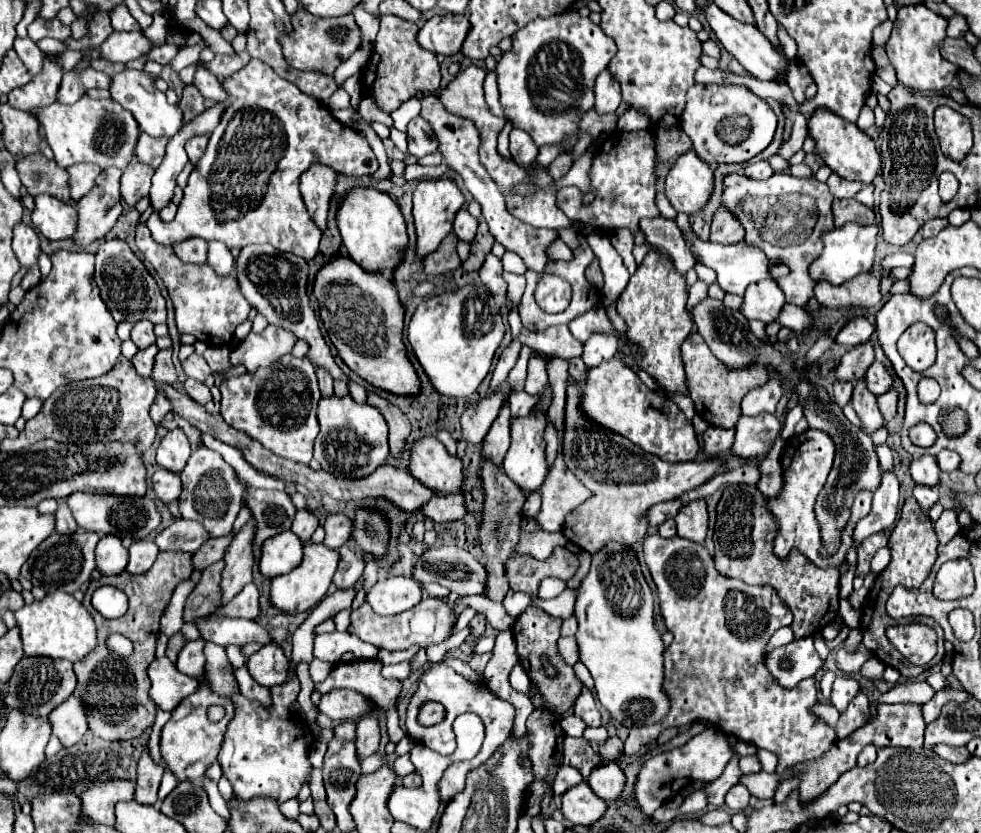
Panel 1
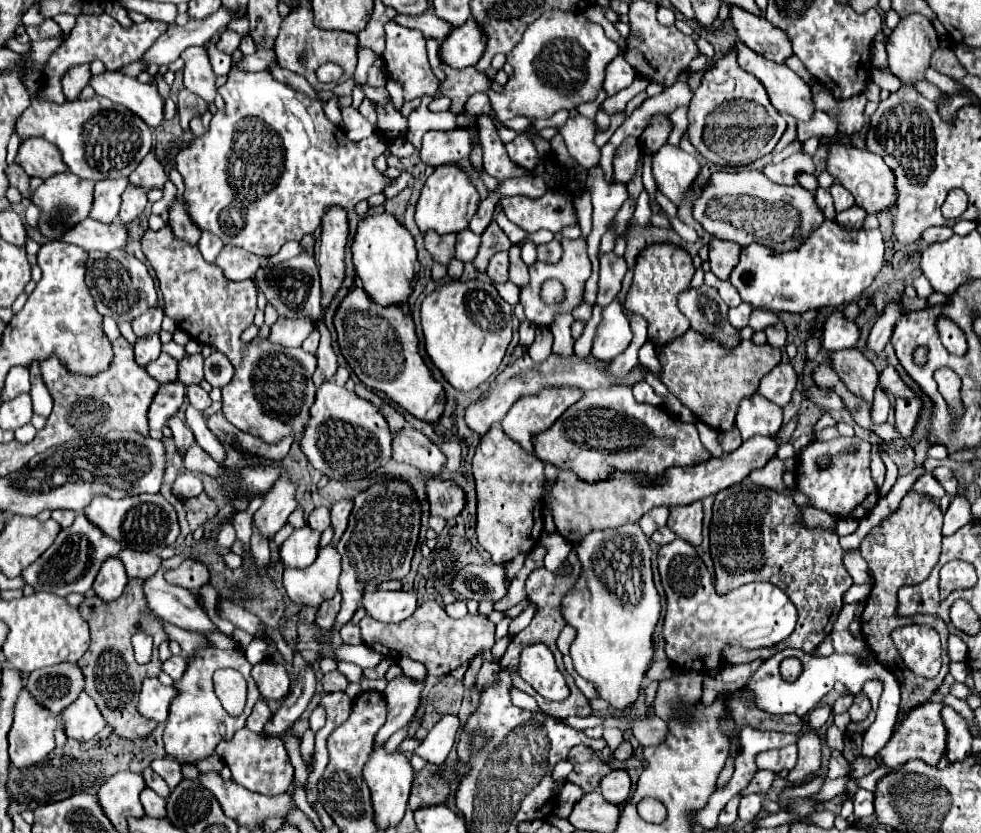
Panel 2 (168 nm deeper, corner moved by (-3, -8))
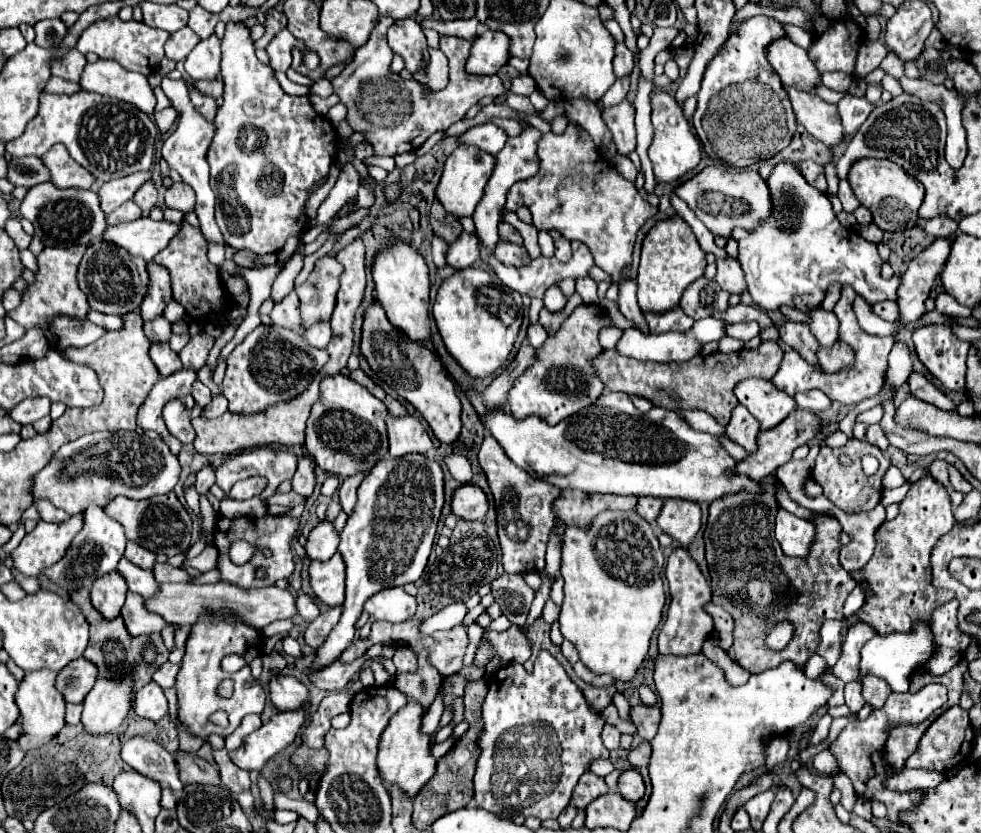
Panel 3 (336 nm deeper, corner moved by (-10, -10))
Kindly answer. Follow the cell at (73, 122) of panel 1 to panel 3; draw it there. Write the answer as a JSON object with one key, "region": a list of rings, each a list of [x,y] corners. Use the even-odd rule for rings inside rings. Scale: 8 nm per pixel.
{"region":[[[42,92],[40,96],[40,110],[38,114],[28,122],[22,136],[10,140],[6,144],[6,152],[10,156],[44,156],[54,144],[64,144],[70,152],[70,156],[84,166],[98,182],[108,182],[112,178],[122,178],[132,172],[150,170],[154,164],[154,140],[156,140],[158,128],[152,122],[148,114],[138,110],[132,104],[126,104],[122,100],[114,100],[100,94],[90,92],[76,92],[72,96],[66,94],[48,94]]]}

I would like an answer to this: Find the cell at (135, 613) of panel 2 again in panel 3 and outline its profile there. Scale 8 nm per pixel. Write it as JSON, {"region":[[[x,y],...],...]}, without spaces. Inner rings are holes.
{"region":[[[86,588],[74,590],[74,592],[70,594],[70,598],[72,598],[72,602],[82,610],[82,614],[86,616],[86,620],[88,620],[88,624],[90,624],[90,642],[88,642],[88,648],[86,648],[86,652],[84,652],[84,658],[86,658],[86,660],[92,660],[92,662],[98,666],[100,678],[106,678],[106,676],[110,676],[110,678],[124,676],[126,672],[132,670],[132,664],[136,664],[134,692],[136,692],[136,688],[142,688],[144,684],[148,684],[148,682],[152,680],[152,674],[156,672],[156,668],[160,668],[160,666],[168,660],[168,654],[170,654],[168,648],[166,648],[164,642],[162,642],[162,636],[160,636],[160,634],[154,634],[154,636],[138,636],[138,638],[132,638],[132,636],[126,632],[126,626],[122,624],[122,618],[120,618],[120,616],[114,618],[114,620],[104,620],[102,614],[92,608],[90,596],[88,596],[88,590],[86,590]],[[148,642],[152,642],[154,646],[160,648],[160,660],[156,660],[156,662],[152,662],[152,664],[148,664],[148,662],[142,658],[142,650],[144,650],[144,646],[146,646]]]}

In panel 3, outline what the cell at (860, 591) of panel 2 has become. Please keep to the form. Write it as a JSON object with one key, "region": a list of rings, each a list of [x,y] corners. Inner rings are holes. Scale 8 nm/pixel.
{"region":[[[856,586],[856,588],[850,592],[850,596],[846,598],[846,604],[844,604],[844,616],[848,618],[848,616],[852,616],[856,610],[860,610],[862,604],[864,604],[864,600],[866,600],[866,592],[864,592],[860,586]]]}

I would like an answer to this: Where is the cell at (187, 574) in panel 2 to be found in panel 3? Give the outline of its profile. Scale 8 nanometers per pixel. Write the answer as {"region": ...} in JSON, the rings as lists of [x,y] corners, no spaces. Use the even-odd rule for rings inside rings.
{"region":[[[154,564],[154,578],[158,582],[188,582],[188,574],[184,568],[172,568],[170,564]]]}

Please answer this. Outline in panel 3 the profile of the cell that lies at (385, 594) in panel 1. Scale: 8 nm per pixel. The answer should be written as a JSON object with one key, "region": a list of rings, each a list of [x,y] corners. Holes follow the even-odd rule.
{"region":[[[386,588],[376,592],[366,600],[364,610],[374,620],[388,620],[388,622],[404,622],[414,616],[416,612],[416,598],[406,594],[404,588]]]}

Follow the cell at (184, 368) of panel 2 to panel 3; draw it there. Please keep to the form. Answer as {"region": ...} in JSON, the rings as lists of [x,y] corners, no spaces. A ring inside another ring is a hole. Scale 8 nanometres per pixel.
{"region":[[[196,334],[190,338],[190,342],[180,350],[180,360],[184,364],[184,368],[194,368],[200,370],[206,360],[208,360],[208,352],[214,346],[214,338],[208,334]]]}

